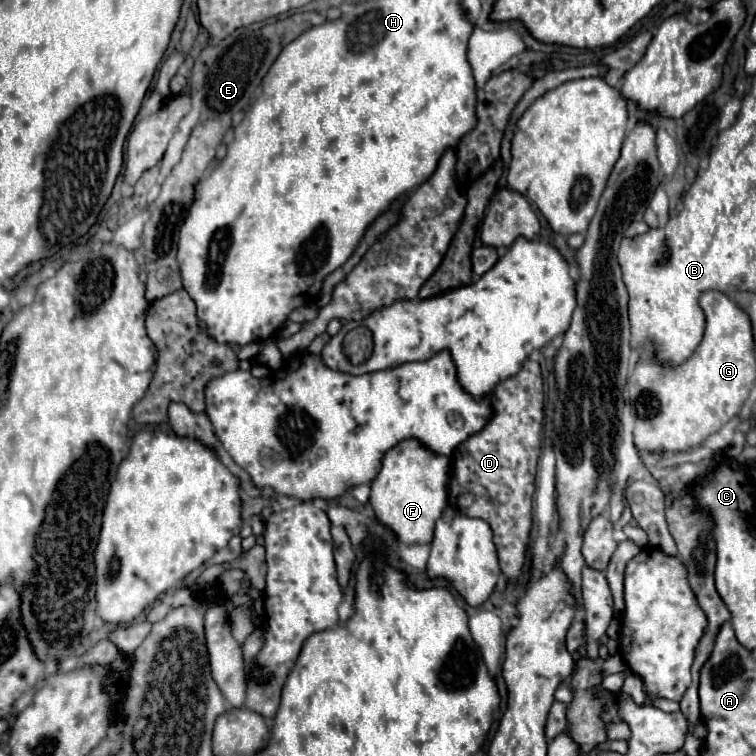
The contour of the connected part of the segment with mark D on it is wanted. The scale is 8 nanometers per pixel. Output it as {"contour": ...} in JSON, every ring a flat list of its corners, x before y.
{"contour":[[526,359,522,369,512,377,504,379,494,389,494,415,488,421,488,425,468,437,462,445,456,447,456,453,452,457,452,479,450,479,450,503,458,507,468,517,480,517,490,523,494,531,494,543,498,549,500,569,508,577,510,583,516,581,516,575,520,573,524,565,528,535,532,527,532,495,534,495,534,475,536,475,536,463,540,455,540,433,542,433,542,421,544,421,544,385,540,375,540,365,536,361]]}

